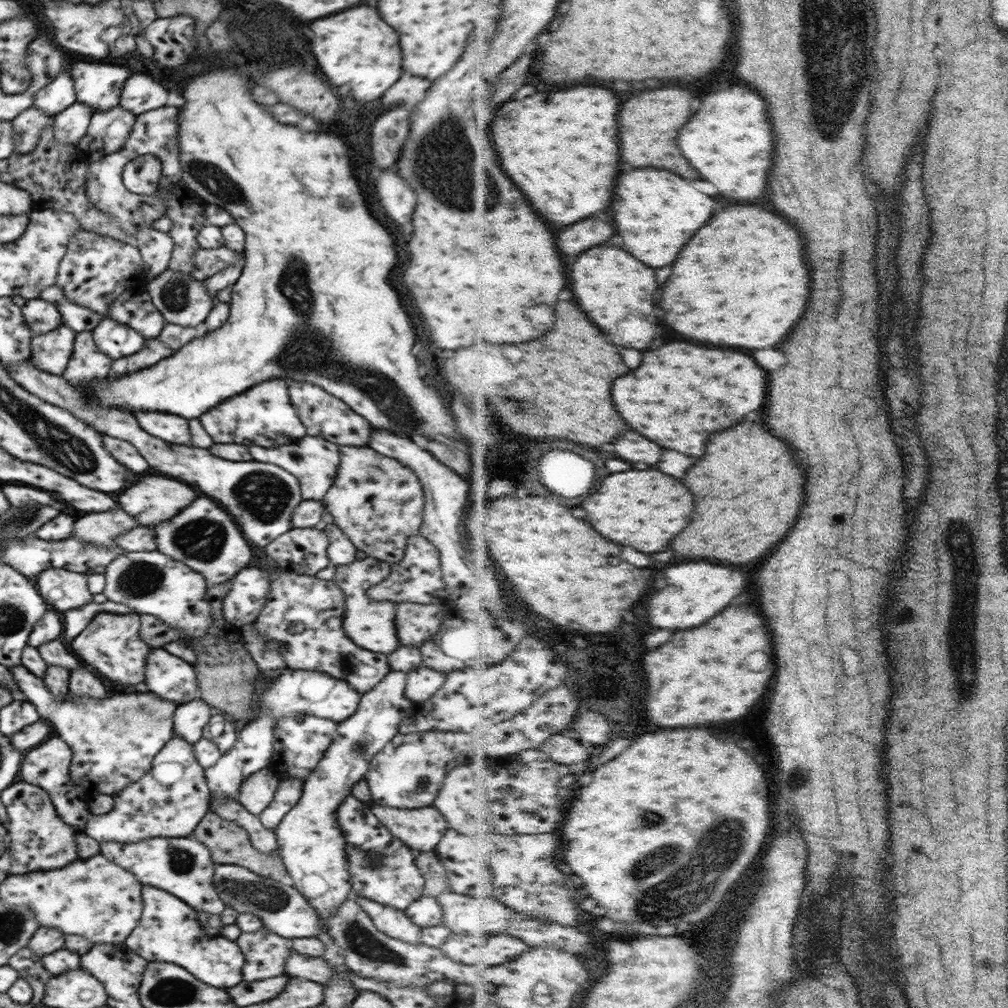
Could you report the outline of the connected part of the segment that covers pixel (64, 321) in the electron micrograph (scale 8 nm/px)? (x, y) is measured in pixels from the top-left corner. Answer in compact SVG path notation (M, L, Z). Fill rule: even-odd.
M56 284L42 289L37 297L54 303L58 313L61 314L61 324L72 328L74 332L92 331L104 318L101 314L70 301L64 291Z

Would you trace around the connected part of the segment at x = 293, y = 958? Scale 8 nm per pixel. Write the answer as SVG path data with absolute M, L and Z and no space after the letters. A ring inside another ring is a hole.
M294 949L285 960L285 974L314 982L326 982L337 977L337 972L322 957L306 956Z

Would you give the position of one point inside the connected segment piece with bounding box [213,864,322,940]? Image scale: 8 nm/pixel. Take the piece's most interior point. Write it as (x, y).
(282, 909)

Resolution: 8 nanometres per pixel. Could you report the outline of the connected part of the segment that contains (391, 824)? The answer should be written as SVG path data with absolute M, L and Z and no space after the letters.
M373 803L371 811L382 825L390 830L390 834L402 840L411 849L421 852L435 850L440 842L444 830L446 830L446 819L437 808L394 808L378 806Z

